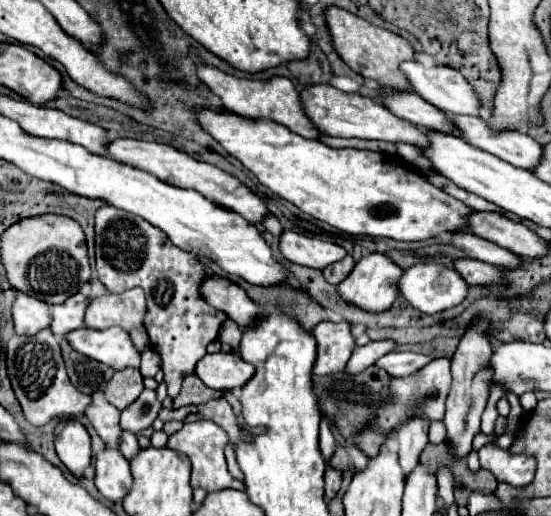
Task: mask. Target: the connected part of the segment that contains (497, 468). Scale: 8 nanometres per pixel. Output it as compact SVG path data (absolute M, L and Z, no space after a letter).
M485 444L479 450L479 460L481 468L493 472L499 482L511 486L525 486L535 474L535 460L531 456L513 456L493 444Z

